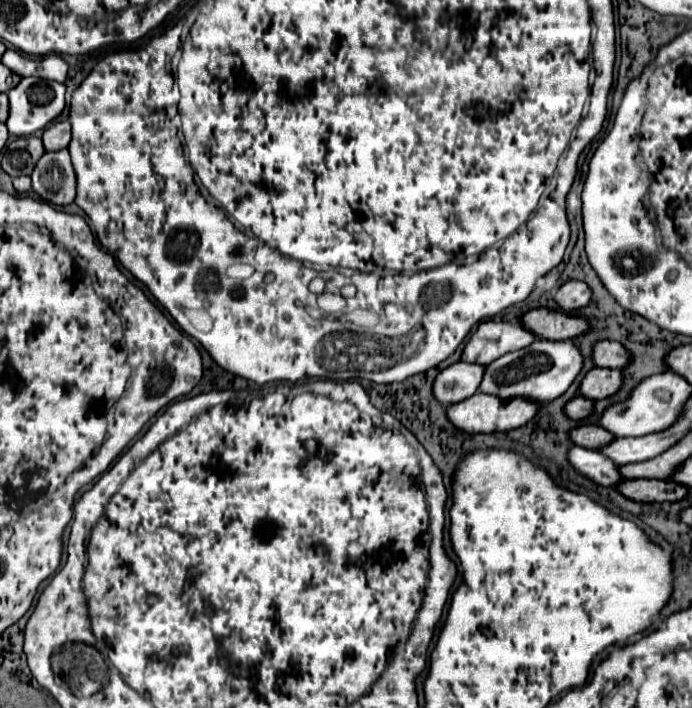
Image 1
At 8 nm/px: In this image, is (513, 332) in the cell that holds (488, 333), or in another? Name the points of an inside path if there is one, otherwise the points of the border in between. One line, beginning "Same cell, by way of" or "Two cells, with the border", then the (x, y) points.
Same cell, by way of (499, 326)

